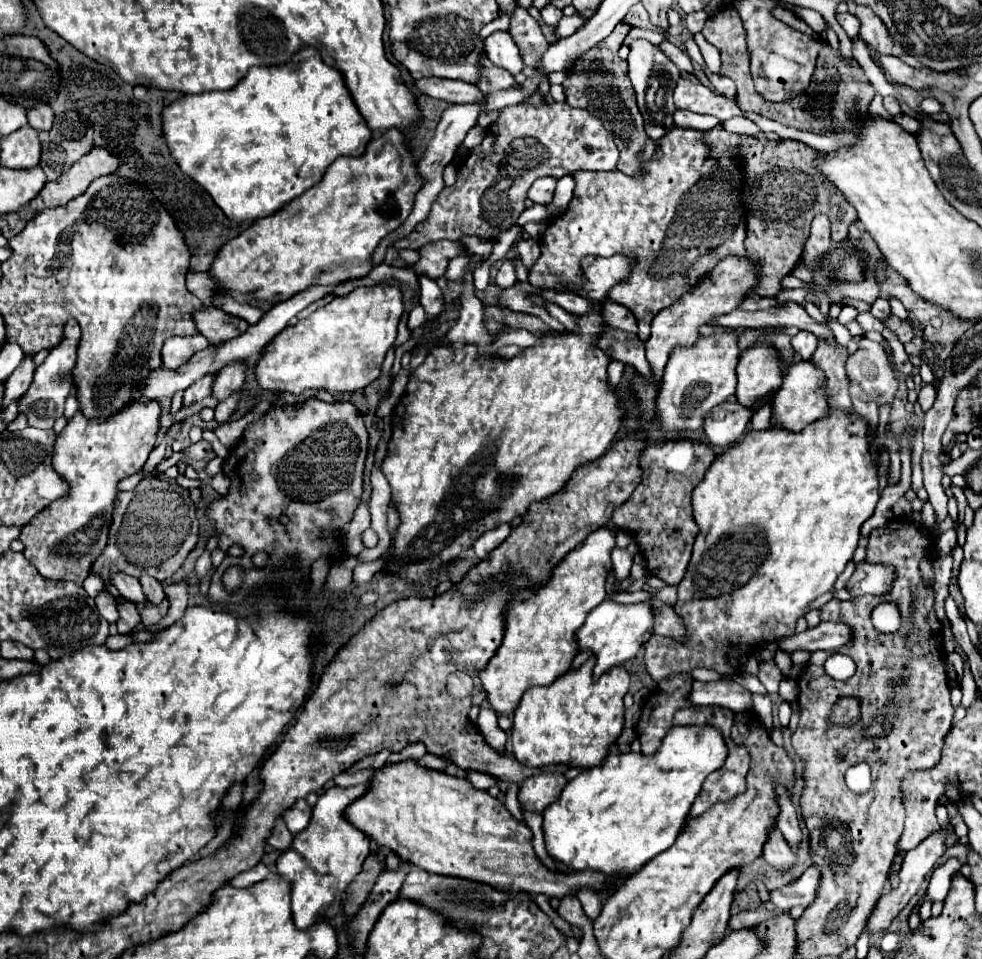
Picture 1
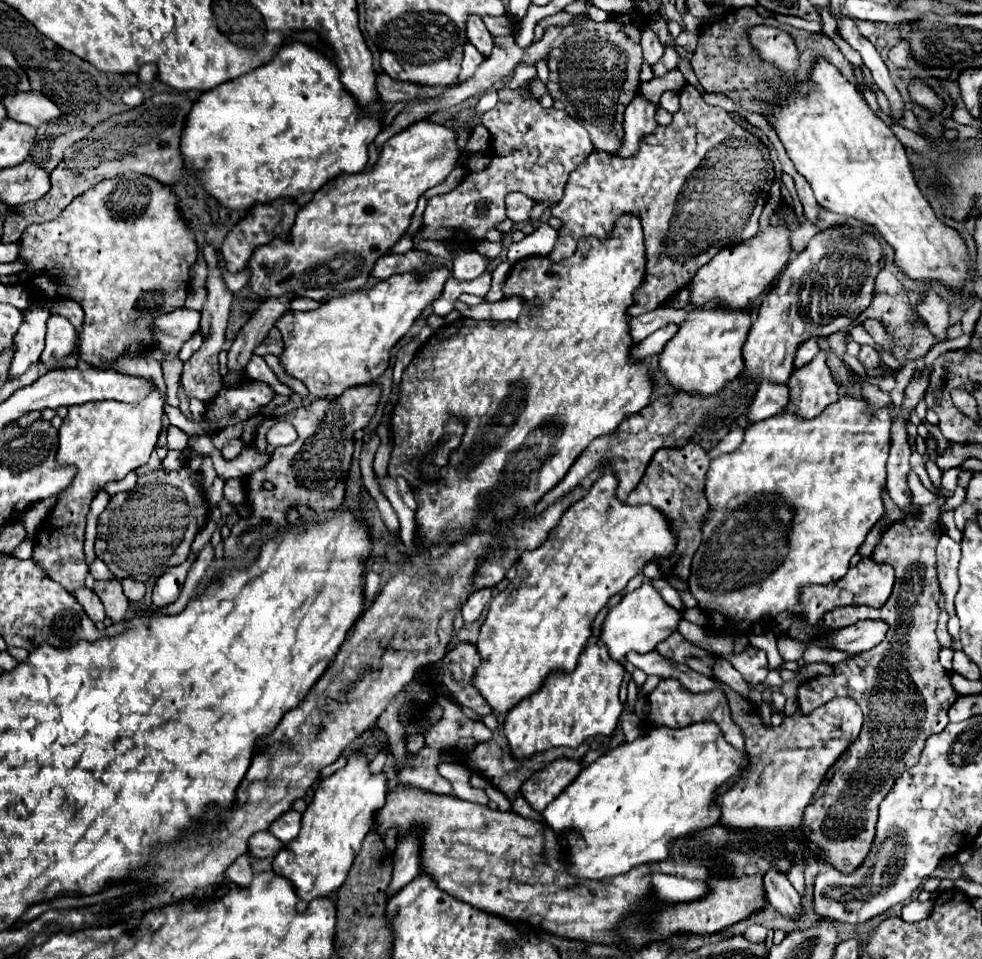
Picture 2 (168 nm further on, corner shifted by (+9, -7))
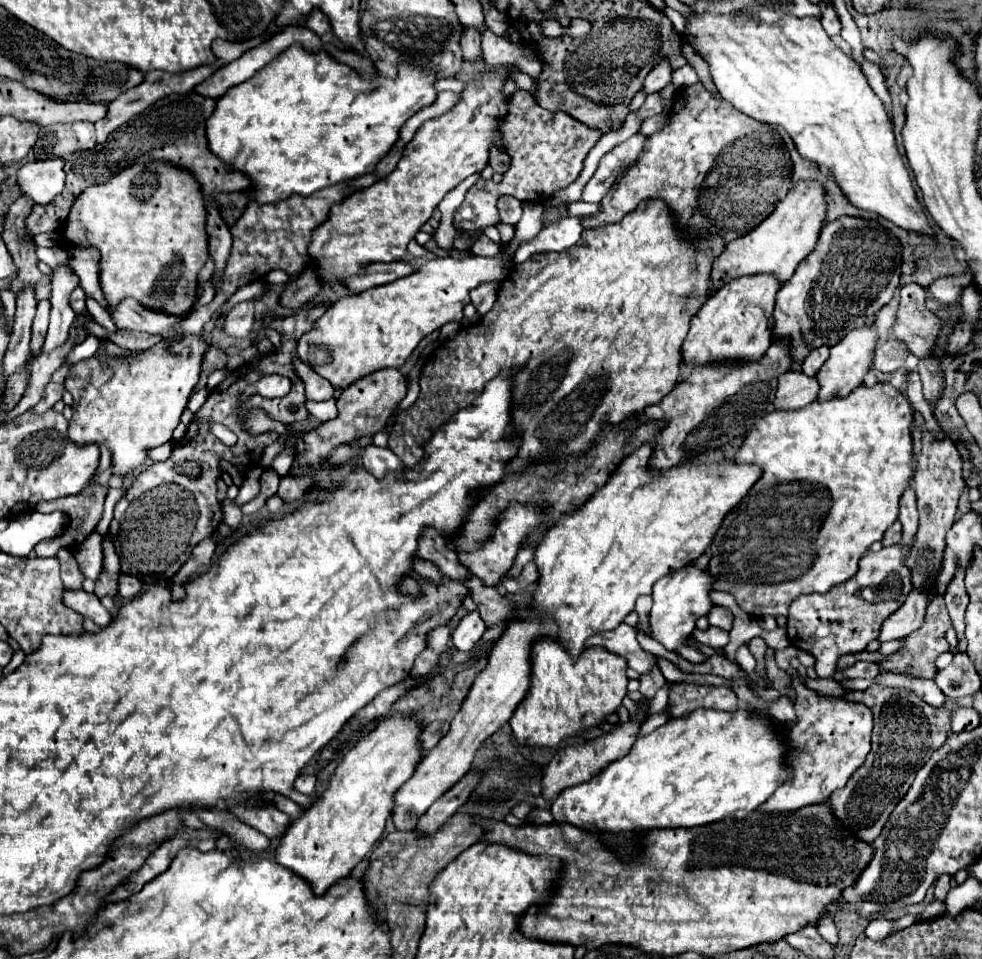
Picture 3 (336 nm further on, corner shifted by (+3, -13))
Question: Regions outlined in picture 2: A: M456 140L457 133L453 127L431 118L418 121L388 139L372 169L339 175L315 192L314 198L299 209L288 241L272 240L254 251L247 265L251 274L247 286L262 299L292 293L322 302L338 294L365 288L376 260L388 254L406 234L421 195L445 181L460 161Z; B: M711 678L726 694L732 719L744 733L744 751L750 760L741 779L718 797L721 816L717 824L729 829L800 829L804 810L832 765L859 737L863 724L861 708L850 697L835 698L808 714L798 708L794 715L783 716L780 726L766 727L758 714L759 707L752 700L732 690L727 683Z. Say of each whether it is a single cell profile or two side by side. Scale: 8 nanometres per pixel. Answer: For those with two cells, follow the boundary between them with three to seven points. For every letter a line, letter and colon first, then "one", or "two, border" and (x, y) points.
A: one
B: one

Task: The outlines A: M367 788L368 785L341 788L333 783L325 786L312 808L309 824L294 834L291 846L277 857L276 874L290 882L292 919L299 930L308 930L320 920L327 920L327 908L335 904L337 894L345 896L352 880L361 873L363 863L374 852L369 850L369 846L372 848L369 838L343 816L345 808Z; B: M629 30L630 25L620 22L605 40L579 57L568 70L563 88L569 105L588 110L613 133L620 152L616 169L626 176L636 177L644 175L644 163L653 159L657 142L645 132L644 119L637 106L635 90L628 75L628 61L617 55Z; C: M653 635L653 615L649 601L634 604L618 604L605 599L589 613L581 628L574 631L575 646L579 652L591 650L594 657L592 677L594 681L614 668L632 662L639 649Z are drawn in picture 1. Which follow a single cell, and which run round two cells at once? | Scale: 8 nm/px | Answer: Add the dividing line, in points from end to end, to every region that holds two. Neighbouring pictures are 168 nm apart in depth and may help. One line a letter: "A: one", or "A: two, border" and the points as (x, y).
A: one
B: one
C: one

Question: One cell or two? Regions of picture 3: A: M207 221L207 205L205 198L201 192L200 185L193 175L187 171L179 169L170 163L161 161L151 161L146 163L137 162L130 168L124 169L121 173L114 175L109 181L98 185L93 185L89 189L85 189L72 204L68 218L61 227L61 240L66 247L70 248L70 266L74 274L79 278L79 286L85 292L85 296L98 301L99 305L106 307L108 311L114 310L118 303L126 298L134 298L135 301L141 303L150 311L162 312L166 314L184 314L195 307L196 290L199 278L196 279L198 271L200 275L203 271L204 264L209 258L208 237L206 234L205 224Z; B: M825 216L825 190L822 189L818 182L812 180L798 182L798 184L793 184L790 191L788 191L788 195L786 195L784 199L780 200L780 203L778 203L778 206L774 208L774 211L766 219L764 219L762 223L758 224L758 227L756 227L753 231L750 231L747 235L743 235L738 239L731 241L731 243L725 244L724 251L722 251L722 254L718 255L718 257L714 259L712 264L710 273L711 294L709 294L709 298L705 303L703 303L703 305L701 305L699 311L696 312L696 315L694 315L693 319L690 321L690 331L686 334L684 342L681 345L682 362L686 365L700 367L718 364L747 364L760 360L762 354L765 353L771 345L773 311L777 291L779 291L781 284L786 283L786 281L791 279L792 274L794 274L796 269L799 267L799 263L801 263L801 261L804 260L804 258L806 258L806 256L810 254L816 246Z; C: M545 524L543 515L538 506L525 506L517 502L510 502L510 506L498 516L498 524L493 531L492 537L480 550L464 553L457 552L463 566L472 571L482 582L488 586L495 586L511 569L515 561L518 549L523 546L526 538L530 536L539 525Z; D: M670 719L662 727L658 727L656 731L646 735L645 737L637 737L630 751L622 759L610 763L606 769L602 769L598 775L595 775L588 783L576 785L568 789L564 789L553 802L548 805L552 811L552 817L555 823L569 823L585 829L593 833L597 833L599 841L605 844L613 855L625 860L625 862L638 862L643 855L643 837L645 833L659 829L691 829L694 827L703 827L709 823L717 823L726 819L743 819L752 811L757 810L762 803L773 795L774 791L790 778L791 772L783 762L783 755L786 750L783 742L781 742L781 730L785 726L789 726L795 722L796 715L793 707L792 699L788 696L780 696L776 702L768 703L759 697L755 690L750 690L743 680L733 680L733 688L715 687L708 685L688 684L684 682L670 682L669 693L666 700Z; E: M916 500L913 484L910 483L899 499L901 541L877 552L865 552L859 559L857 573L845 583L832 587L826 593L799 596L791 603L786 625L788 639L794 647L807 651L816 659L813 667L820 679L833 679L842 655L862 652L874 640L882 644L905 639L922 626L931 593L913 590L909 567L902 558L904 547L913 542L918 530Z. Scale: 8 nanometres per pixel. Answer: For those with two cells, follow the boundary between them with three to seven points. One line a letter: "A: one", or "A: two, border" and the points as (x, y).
A: two, border (70, 248), (92, 248), (98, 254), (98, 282), (102, 296), (106, 301), (106, 306)
B: two, border (780, 284), (772, 274), (750, 274), (738, 276), (728, 284), (711, 292)
C: one
D: two, border (733, 688), (737, 697), (737, 709), (733, 712), (698, 708), (686, 716), (670, 718)
E: two, border (912, 589), (906, 595), (904, 602), (881, 623), (876, 639)

